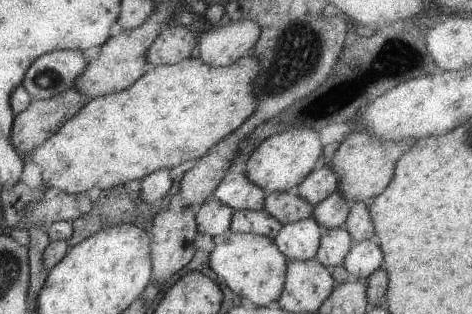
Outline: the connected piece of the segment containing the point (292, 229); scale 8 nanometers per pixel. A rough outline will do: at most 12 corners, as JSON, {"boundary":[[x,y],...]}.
{"boundary":[[312,217],[280,225],[272,241],[287,261],[314,258],[324,226]]}

